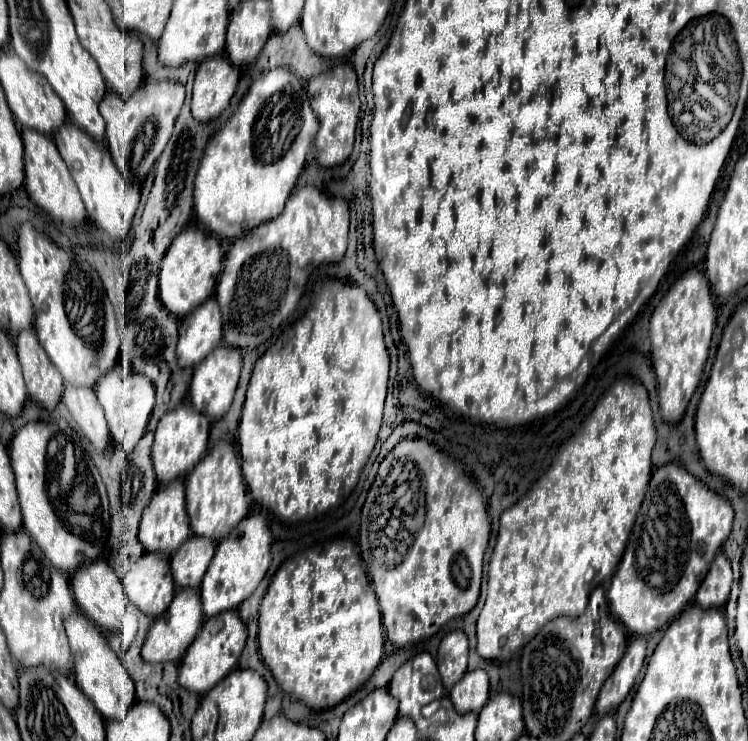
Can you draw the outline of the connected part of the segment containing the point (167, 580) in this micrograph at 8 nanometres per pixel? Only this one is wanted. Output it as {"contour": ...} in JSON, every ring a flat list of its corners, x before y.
{"contour":[[144,554,122,578,130,602,150,618,158,618,174,598,170,564,160,554]]}

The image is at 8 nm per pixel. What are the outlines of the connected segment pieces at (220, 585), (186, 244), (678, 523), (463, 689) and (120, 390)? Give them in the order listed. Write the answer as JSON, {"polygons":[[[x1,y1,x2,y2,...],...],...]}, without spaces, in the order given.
{"polygons":[[[250,514,216,546,214,560,204,576,204,582,200,586,200,598,202,598,202,612,204,618,212,618,226,610,236,610,240,602,252,596,260,580,264,578,268,566,270,566,270,546,272,536,268,530,268,524,262,514]],[[190,226,184,232,180,232,172,246,168,248,168,254,162,260,160,266,160,280,158,280,158,294,164,304,164,308,170,314,176,314,176,318,188,316,196,306,206,302,216,288,218,274,222,270,222,246,220,240,210,236,202,226]],[[678,462,654,472,624,558,612,578,614,584,610,582,606,592,610,614,624,624,630,636,648,636,680,616,692,602,712,558,730,536,732,518,730,502,710,492]],[[484,670,466,672,464,678,450,690,450,698,460,714,478,714,484,708,484,702,490,698,488,674]],[[116,366,116,368,108,370,108,374,104,374,98,380,98,384,94,386,94,392,96,392,96,396,104,408,114,444,118,444,118,448,124,454,130,454,136,448,136,444,140,442,140,438,146,434,146,426,148,426,148,420,150,420,150,414,154,408,152,382,144,374]]]}

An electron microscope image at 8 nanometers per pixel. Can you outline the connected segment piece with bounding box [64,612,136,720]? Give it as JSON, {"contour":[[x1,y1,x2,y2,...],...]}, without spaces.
{"contour":[[74,612,64,620,66,634,74,652,74,678,76,686,92,700,96,710,102,714,104,720,120,720,136,702,134,696,134,682,126,668,120,664,108,642,102,638,100,630,80,612]]}

